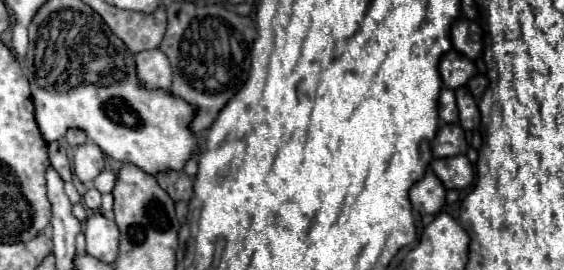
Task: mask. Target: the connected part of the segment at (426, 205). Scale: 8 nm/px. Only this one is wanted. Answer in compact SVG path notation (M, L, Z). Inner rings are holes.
M427 170L425 178L419 180L409 192L413 210L419 214L439 214L445 204L445 186L443 182Z

